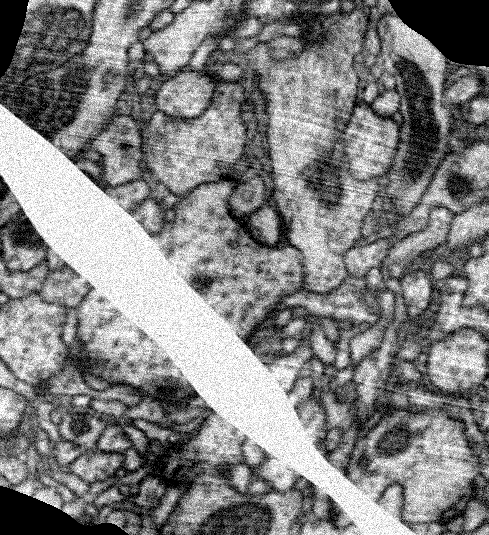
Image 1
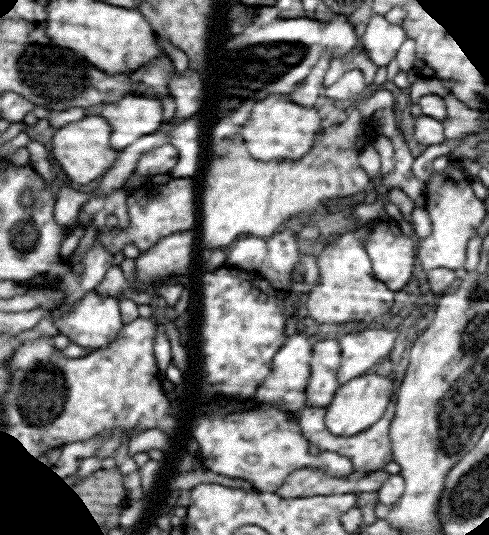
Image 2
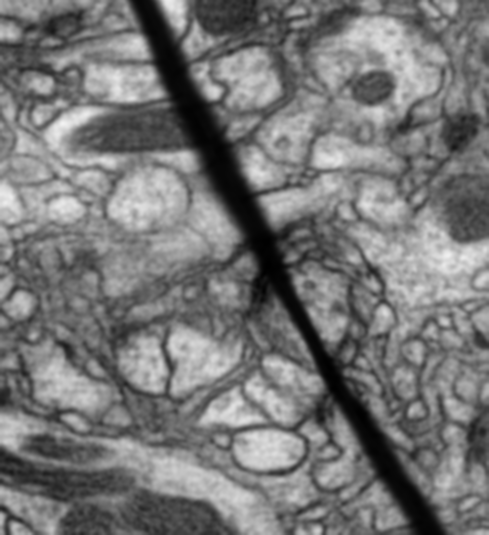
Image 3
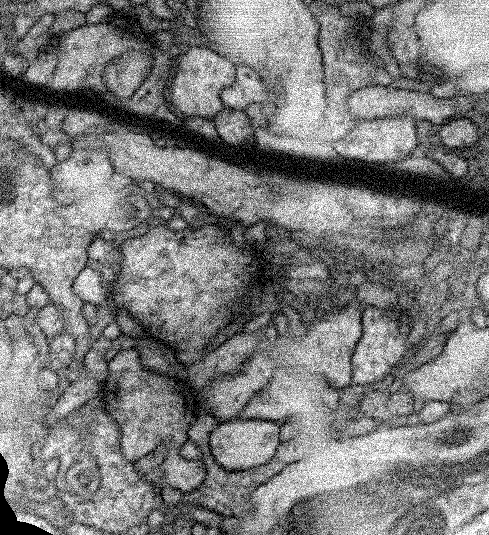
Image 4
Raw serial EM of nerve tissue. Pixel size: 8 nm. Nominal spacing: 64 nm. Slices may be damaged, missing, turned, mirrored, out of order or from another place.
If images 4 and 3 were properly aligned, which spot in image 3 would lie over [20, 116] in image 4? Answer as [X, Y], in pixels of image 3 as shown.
[454, 153]

